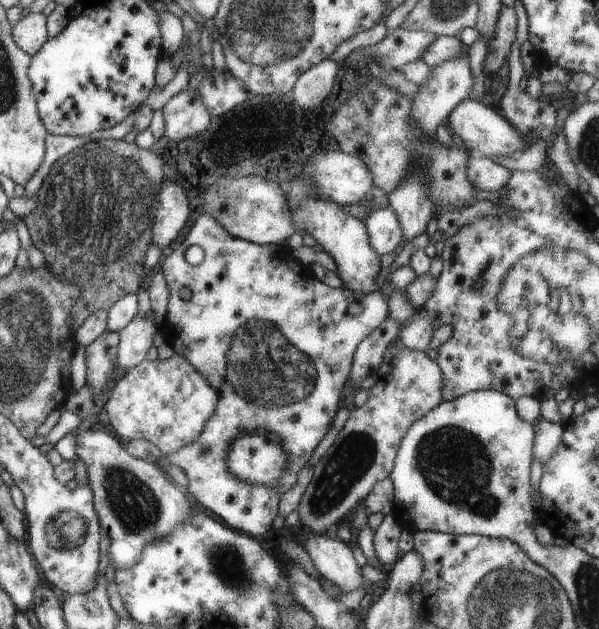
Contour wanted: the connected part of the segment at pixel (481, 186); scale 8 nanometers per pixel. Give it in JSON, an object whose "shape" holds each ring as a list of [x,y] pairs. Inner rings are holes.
{"shape":[[[475,155],[469,161],[467,177],[475,189],[495,192],[509,181],[511,170],[482,155]]]}

